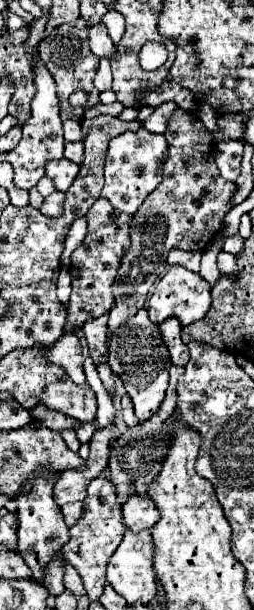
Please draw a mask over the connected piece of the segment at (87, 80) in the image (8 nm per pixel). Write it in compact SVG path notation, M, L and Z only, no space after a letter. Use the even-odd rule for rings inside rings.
M79 17L75 23L69 23L69 27L57 27L47 39L43 39L39 43L39 55L41 55L43 63L47 65L47 69L51 71L51 75L57 83L57 97L59 97L59 103L61 103L61 119L63 121L65 119L77 119L77 121L83 119L85 107L79 107L79 109L69 107L67 99L73 91L77 91L77 89L87 91L87 95L89 95L87 107L93 107L93 105L99 103L99 91L93 85L95 73L97 73L97 67L99 67L99 59L89 51L87 35L89 35L89 25L87 25L85 19Z

